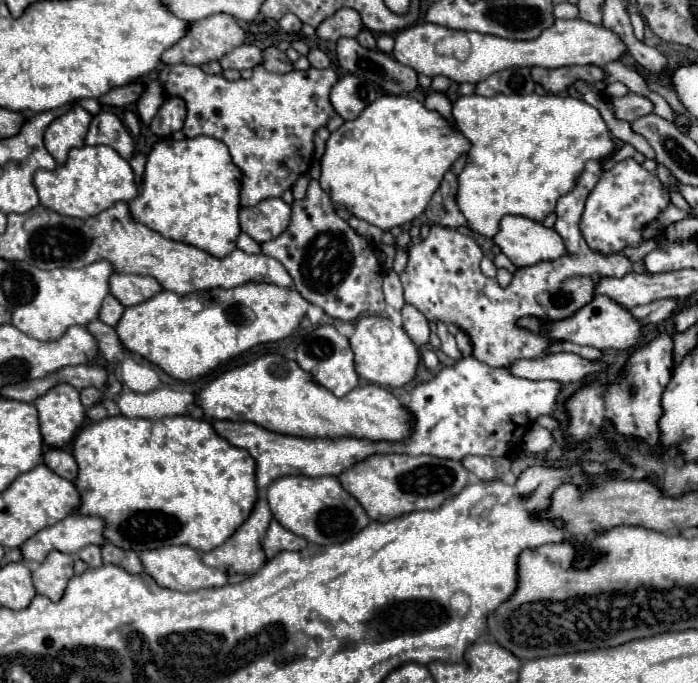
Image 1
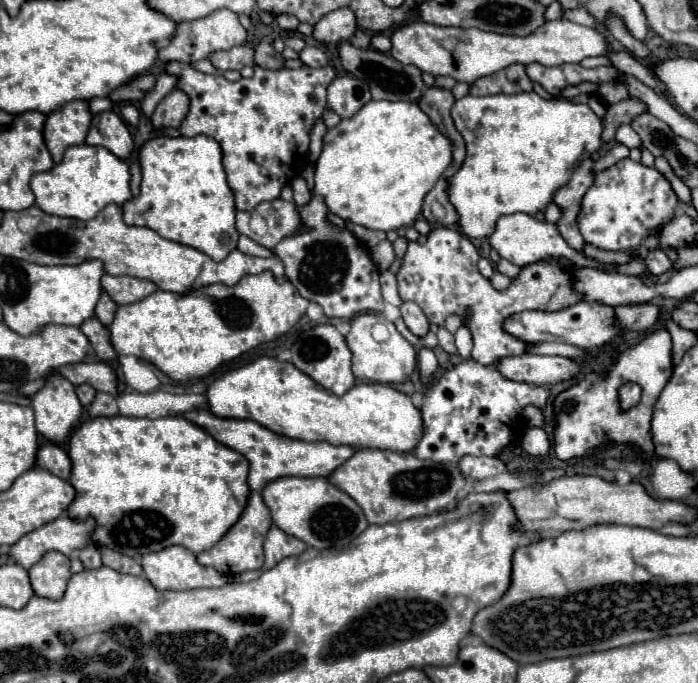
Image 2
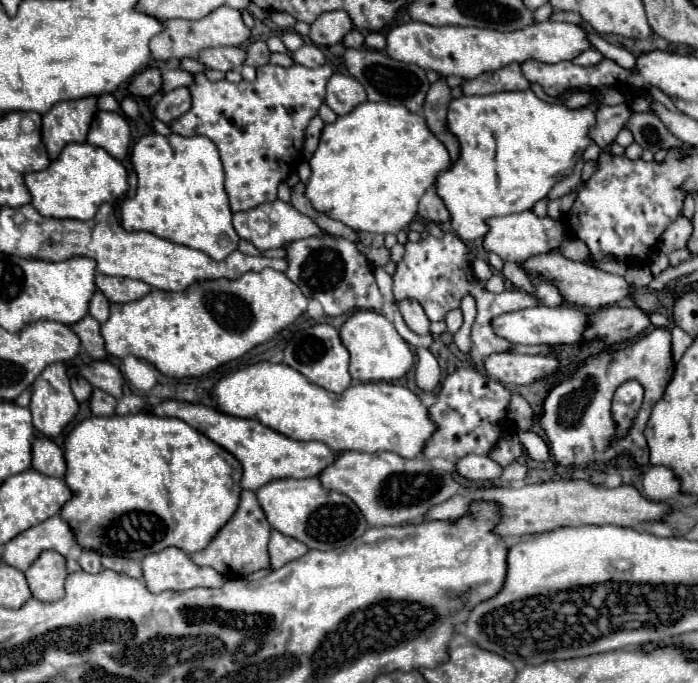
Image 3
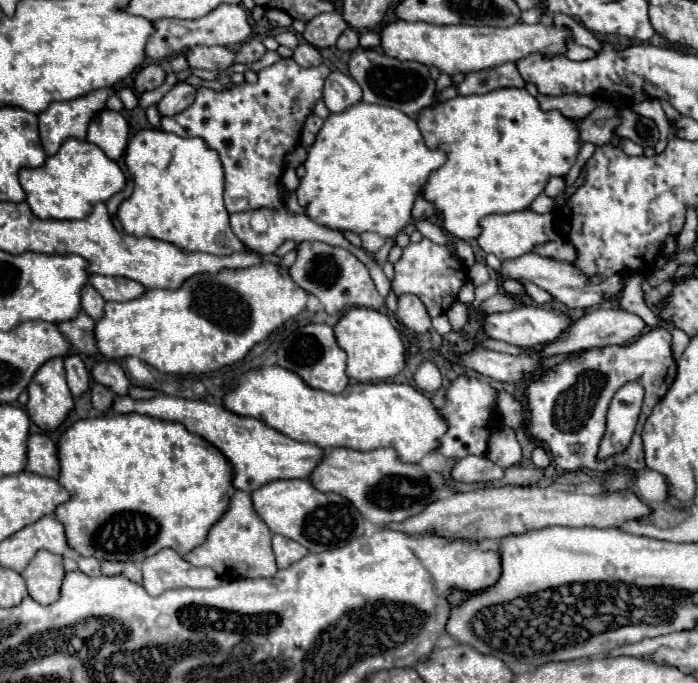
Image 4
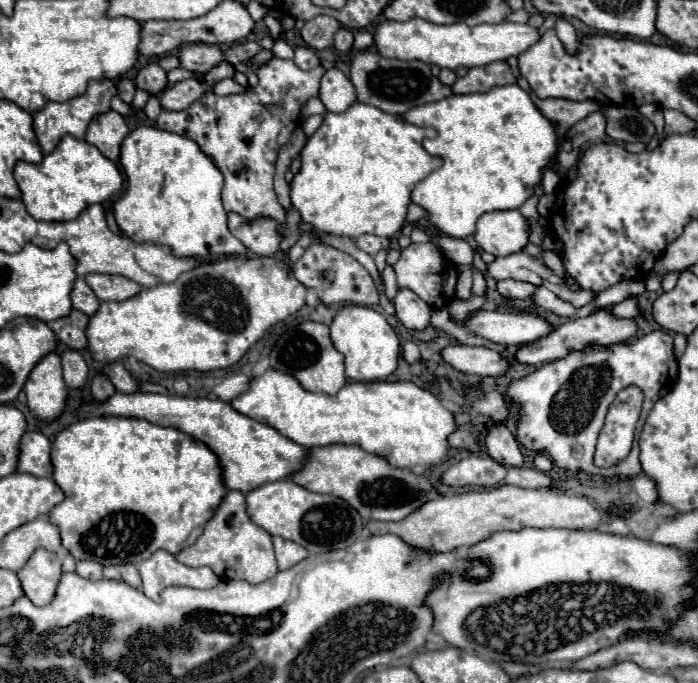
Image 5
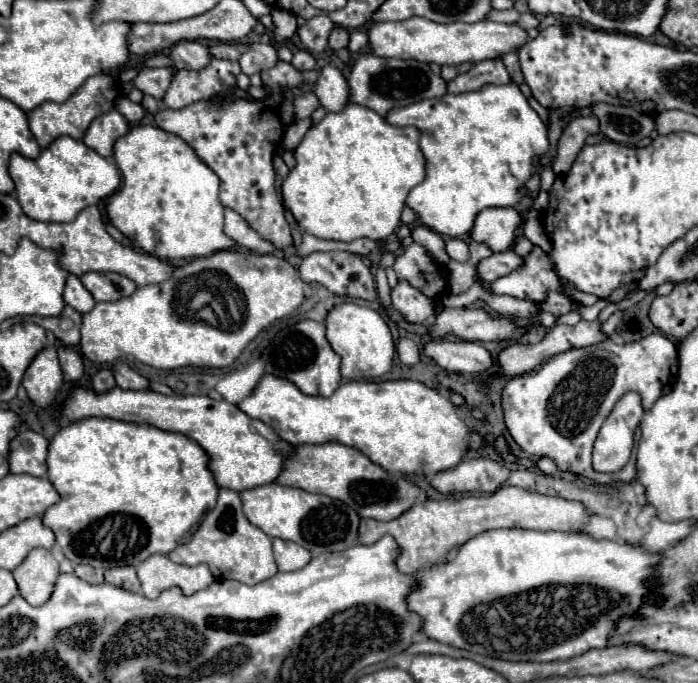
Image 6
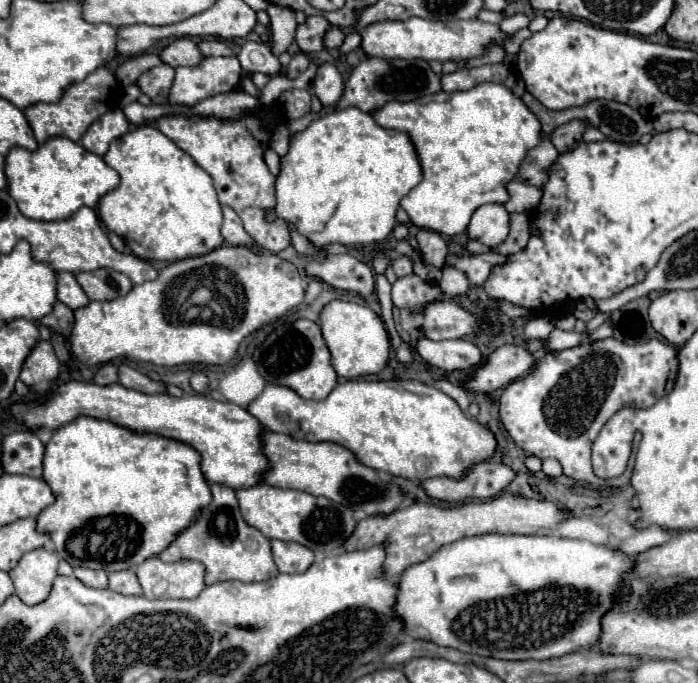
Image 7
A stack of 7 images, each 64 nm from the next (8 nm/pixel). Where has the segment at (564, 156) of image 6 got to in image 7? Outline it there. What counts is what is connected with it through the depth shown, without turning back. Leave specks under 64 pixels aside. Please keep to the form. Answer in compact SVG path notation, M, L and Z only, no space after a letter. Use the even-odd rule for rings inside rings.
M572 120L572 122L564 124L564 126L558 126L552 132L552 144L556 146L556 150L560 154L574 150L576 144L582 140L582 134L584 134L586 126L588 126L586 120Z

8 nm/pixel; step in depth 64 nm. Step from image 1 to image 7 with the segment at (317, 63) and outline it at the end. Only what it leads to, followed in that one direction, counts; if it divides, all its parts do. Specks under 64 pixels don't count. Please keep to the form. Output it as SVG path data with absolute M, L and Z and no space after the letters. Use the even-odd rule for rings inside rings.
M304 52L292 56L292 60L290 60L290 64L288 64L288 78L296 78L296 76L298 76L300 72L304 72L308 66L310 66L310 58L308 58Z

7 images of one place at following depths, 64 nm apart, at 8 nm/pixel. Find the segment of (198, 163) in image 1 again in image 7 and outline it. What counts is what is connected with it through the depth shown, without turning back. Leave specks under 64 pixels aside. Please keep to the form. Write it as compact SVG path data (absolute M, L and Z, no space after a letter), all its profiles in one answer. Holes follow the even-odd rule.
M150 124L132 128L126 134L126 140L116 138L110 144L110 150L104 160L120 174L120 186L100 198L98 214L104 226L122 236L126 246L136 256L154 262L176 262L192 256L204 256L224 244L224 238L220 234L222 208L216 198L212 176L158 128Z

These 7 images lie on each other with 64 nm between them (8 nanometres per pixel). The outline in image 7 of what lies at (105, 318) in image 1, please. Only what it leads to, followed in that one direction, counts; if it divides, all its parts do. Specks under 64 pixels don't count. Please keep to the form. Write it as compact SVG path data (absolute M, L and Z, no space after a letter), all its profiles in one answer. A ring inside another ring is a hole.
M70 272L58 274L58 300L64 302L72 310L84 308L90 302L90 298L84 294L80 284L76 282L76 276L70 274Z

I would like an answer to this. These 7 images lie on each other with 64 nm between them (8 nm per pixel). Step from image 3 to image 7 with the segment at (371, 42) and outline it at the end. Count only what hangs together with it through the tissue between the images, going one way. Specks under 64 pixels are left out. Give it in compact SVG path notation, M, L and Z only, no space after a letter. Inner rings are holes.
M350 32L348 36L346 36L346 40L344 40L344 46L340 48L344 54L348 54L348 52L354 52L354 50L358 50L360 48L360 42L362 42L362 36L358 34L358 32Z

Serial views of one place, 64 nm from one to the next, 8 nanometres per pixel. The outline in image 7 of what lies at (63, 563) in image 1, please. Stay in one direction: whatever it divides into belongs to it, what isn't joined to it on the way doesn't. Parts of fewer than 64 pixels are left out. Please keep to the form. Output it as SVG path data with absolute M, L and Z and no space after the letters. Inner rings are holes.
M36 548L24 554L16 568L8 574L14 582L16 594L24 604L40 604L48 598L52 590L52 582L58 576L58 558L54 552L46 548Z

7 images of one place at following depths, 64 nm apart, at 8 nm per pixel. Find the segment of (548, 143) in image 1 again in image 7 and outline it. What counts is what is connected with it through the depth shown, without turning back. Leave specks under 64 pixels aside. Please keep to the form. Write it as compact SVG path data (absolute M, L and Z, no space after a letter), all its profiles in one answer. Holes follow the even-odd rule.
M482 82L472 90L448 94L430 94L428 98L418 98L416 102L388 102L384 110L376 110L376 122L384 128L408 132L416 152L422 162L424 178L414 186L400 206L408 212L410 220L418 228L434 230L444 236L458 236L468 228L468 222L482 204L504 204L508 202L508 182L518 176L520 164L526 158L528 150L538 146L542 140L542 126L536 116L528 110L520 96L516 96L504 84Z

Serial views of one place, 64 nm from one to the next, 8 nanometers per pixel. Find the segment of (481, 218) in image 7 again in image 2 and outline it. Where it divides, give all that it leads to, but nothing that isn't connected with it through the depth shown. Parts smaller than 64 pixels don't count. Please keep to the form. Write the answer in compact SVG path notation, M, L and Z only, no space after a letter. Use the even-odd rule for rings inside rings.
M510 214L510 216L502 216L496 222L496 230L490 236L490 246L494 250L498 250L498 254L506 260L510 260L516 266L528 266L540 260L548 260L548 258L568 258L572 264L576 266L590 266L592 262L588 262L580 252L572 250L564 238L560 236L556 224L548 224L548 222L540 222L534 216L528 214ZM632 260L632 262L624 264L624 266L620 266L618 272L624 272L624 274L636 274L636 276L644 276L644 274L648 274L648 272L646 272L646 264L644 264L644 260Z

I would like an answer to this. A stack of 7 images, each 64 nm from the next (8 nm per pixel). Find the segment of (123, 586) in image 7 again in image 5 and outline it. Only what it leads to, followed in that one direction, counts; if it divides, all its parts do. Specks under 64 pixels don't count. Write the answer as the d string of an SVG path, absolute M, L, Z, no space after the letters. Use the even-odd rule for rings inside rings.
M118 564L118 566L104 566L104 578L112 580L124 580L130 586L142 588L142 580L138 574L138 568L134 564Z

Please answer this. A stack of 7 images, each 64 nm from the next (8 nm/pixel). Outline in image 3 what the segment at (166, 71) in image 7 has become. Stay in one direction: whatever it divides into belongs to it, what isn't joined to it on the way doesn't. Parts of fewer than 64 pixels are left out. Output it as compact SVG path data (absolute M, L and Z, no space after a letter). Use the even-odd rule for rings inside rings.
M146 68L142 72L138 72L132 82L128 84L128 96L132 98L150 98L152 94L156 94L160 90L162 84L162 76L158 68Z

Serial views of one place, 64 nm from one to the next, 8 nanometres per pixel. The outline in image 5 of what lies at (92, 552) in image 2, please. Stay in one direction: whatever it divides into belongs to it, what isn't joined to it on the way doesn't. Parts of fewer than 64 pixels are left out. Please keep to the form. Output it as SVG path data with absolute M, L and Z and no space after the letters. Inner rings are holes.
M80 560L76 564L76 572L82 578L90 578L90 580L100 580L102 578L102 566L94 560Z

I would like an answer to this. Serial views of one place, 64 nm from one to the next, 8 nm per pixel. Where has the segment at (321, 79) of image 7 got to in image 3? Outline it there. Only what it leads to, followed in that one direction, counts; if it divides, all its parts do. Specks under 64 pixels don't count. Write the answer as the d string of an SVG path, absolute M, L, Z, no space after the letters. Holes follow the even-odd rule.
M334 74L326 86L326 104L338 114L344 116L352 112L358 104L366 100L366 90L356 78L348 74Z

